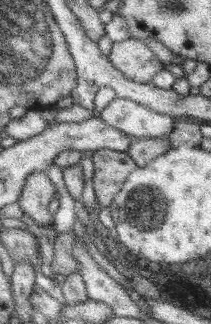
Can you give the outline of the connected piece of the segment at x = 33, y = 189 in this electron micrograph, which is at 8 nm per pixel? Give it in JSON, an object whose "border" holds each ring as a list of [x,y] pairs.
{"border":[[[36,171],[28,179],[20,203],[25,214],[42,226],[50,226],[55,222],[55,217],[50,214],[50,204],[57,196],[58,188],[51,176],[46,171]]]}

